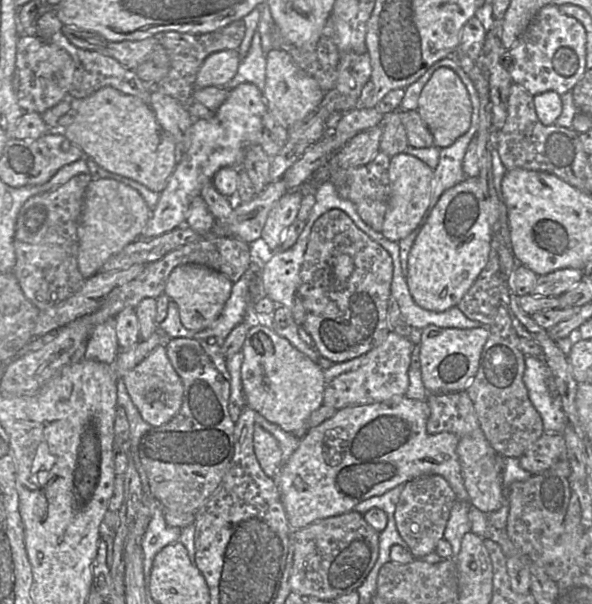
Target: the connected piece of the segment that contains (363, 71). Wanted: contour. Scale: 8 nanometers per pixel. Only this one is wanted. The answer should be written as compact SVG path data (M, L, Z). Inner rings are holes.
M348 52L341 55L335 83L343 96L359 100L364 85L371 80L372 68L368 52Z

